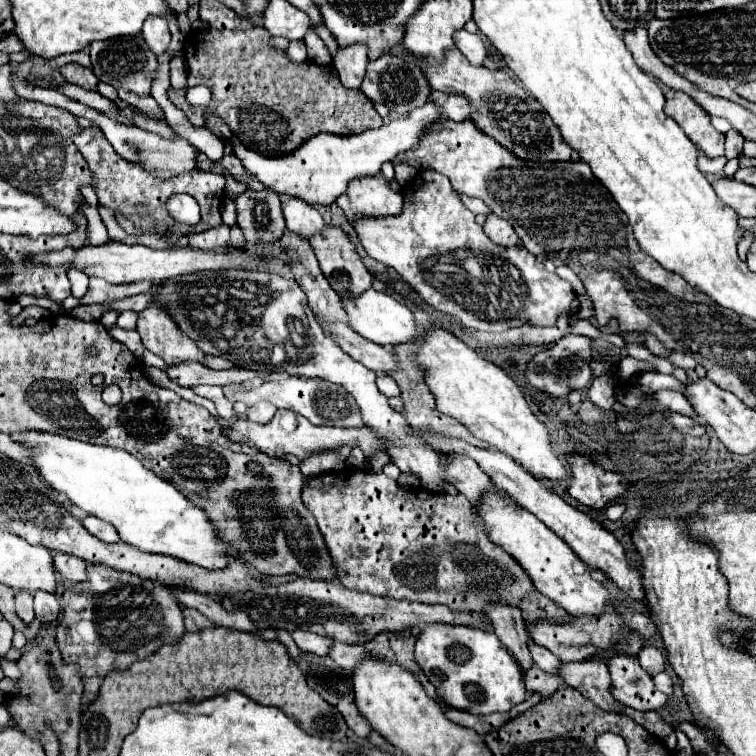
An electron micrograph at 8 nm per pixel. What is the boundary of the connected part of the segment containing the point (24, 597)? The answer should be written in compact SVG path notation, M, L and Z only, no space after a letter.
M28 592L16 594L16 612L22 618L22 622L30 624L34 620L34 608L32 608L32 596Z

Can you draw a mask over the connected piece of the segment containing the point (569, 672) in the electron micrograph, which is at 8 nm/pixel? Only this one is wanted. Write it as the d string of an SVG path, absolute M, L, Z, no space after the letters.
M584 660L584 662L562 662L560 668L558 668L558 676L570 686L570 688L576 688L580 694L584 694L584 698L592 700L598 708L602 710L608 710L608 712L618 712L620 708L620 702L616 702L612 698L612 692L610 692L610 674L608 674L608 668L604 662L600 660Z

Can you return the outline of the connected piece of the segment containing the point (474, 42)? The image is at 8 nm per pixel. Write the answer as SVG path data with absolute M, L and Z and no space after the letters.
M456 30L454 44L468 58L470 64L480 66L484 62L486 48L484 48L484 42L482 42L482 38L478 34L470 34L466 30Z

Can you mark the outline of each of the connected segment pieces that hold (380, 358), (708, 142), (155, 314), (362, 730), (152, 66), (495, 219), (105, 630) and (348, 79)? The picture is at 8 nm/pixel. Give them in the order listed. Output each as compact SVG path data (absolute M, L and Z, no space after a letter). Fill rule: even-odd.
M330 324L330 334L336 338L336 344L354 360L362 362L374 372L390 372L396 366L396 358L384 348L368 342L356 334L348 324Z
M674 92L668 100L666 100L666 114L670 118L674 118L678 122L678 126L684 130L684 134L700 148L704 150L704 154L708 158L718 158L718 156L724 156L724 134L720 134L712 122L710 122L710 116L704 112L704 108L700 108L688 94L684 92Z
M150 304L146 310L138 314L138 334L142 338L142 344L166 360L170 366L180 362L202 362L204 352L196 346L194 340L190 340L166 314L164 308Z
M302 652L300 658L302 660L298 660L298 666L300 670L304 670L308 686L316 690L328 704L340 710L348 728L356 736L368 738L368 722L354 704L354 688L352 682L344 676L344 670L338 668L334 660L328 656L322 658L312 652Z
M142 34L136 36L118 36L112 40L102 40L102 42L94 42L90 46L90 58L92 58L92 66L94 66L94 74L98 76L98 80L136 94L150 94L150 84L154 78L154 72L158 68L158 60L154 56L154 52L148 48L148 44L144 44Z
M490 214L486 218L484 232L494 244L500 244L500 246L516 246L518 244L518 236L516 236L514 228L510 226L510 222L496 214Z
M94 564L90 568L90 580L76 584L62 594L66 606L56 628L56 642L66 664L76 664L84 682L82 704L96 700L104 676L112 670L128 670L136 660L142 660L162 648L164 644L178 642L186 628L182 606L166 590L152 580L132 576L130 572L116 572ZM160 602L160 612L158 612Z
M352 44L352 48L338 48L338 52L332 56L332 64L340 74L344 88L358 90L368 64L368 48L362 44Z

